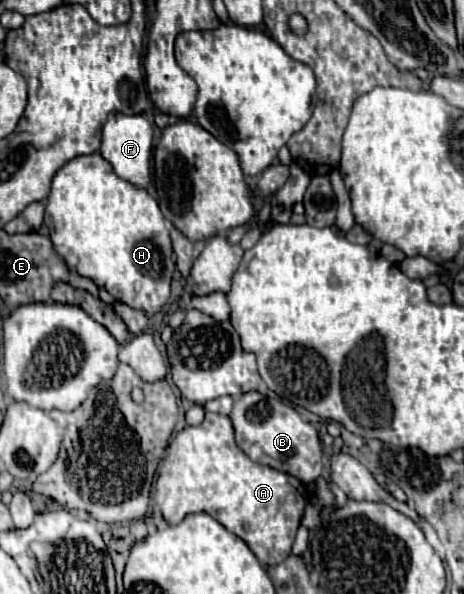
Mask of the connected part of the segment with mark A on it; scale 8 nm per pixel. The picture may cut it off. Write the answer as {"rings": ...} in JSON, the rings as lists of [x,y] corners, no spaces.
{"rings":[[[206,412],[206,418],[200,426],[186,426],[168,444],[166,456],[158,468],[156,502],[168,524],[180,524],[186,518],[186,514],[194,514],[194,512],[210,514],[222,526],[226,526],[230,532],[242,538],[262,564],[276,566],[292,554],[296,530],[300,526],[300,518],[306,506],[306,486],[302,482],[296,484],[292,476],[246,458],[246,454],[242,454],[242,450],[238,450],[234,442],[234,428],[230,418],[222,414]]]}

